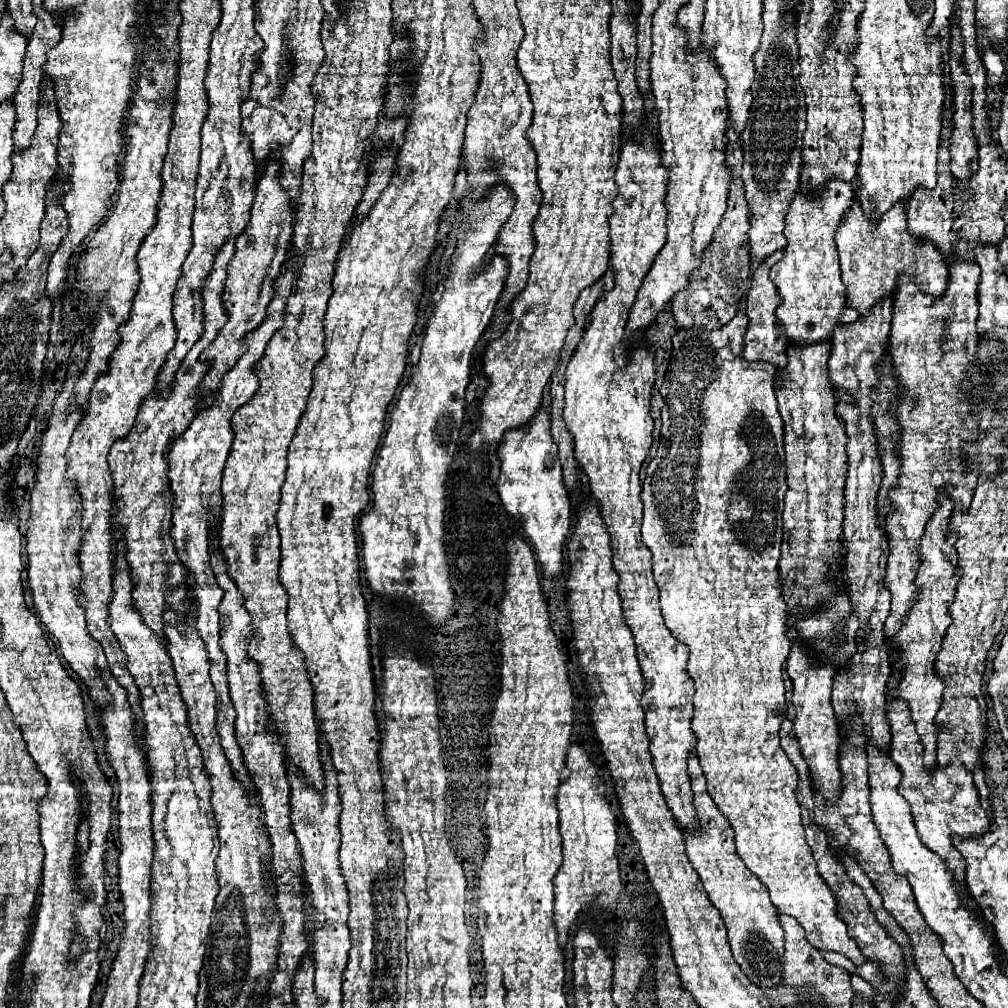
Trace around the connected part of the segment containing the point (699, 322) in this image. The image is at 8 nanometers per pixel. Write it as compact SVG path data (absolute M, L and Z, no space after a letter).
M732 140L728 142L728 174L730 174L730 194L728 194L728 208L722 216L722 224L714 234L712 244L704 252L704 264L696 268L690 276L690 284L686 290L676 294L672 300L672 316L676 320L676 330L694 330L694 332L710 332L722 328L728 320L736 316L738 302L742 300L744 292L748 290L750 278L750 244L748 244L748 228L750 228L750 210L744 198L744 184L740 178L742 160L738 144Z

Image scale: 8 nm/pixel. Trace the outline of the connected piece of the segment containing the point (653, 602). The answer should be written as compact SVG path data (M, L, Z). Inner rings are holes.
M648 130L644 132L642 144L622 140L616 184L618 196L612 204L614 214L610 222L610 262L616 270L614 288L596 302L592 322L566 368L564 424L574 438L574 458L588 476L590 494L598 502L600 516L610 534L612 564L620 576L618 594L622 598L626 624L634 634L636 654L646 682L642 708L646 712L646 732L650 736L650 752L662 794L680 828L700 834L690 776L686 772L688 756L696 750L696 734L692 732L694 680L686 670L688 646L676 640L662 620L658 586L652 574L652 554L640 536L642 486L638 474L652 444L654 422L650 418L650 390L654 384L654 354L644 342L626 344L622 340L622 330L636 292L666 242L664 196L668 172L660 162L660 150L652 144Z

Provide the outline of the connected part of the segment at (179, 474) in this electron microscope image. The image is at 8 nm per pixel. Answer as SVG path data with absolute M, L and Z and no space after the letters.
M292 252L286 254L286 262L282 264L282 270L278 274L278 278L274 280L274 298L268 306L268 314L262 320L262 324L246 334L246 340L242 340L242 344L246 344L246 352L240 356L240 360L236 362L236 366L226 372L222 376L222 388L218 388L212 394L212 404L204 406L198 416L194 416L192 424L174 440L168 460L170 460L170 470L168 470L168 478L170 478L170 488L176 496L174 500L174 518L172 518L172 538L176 540L176 552L178 558L182 560L182 564L186 566L188 572L192 572L196 576L196 592L194 598L198 600L198 614L196 614L196 628L206 644L206 652L208 658L212 660L212 668L210 668L210 676L212 676L212 684L216 688L218 694L218 734L220 734L220 744L226 750L226 756L236 772L236 778L240 780L250 780L248 778L248 770L244 768L242 762L242 752L236 744L236 736L234 736L234 718L236 712L232 708L230 702L230 692L228 692L228 680L226 680L226 656L218 644L220 638L220 622L218 622L218 604L222 600L222 588L216 586L216 574L210 566L210 532L208 532L208 512L220 508L222 504L222 494L220 494L220 480L222 480L222 468L224 462L228 458L230 446L232 446L232 414L236 412L238 406L246 404L252 394L258 388L258 376L254 374L254 364L262 358L272 334L282 328L284 322L284 308L288 302L288 292L292 290L292 282L296 276L296 256L292 256Z

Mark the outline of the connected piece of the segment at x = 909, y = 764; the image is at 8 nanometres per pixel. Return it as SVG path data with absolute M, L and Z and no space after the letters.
M890 674L888 680L888 694L886 694L886 718L890 722L892 732L892 744L890 744L890 758L898 764L902 772L902 780L898 784L898 792L910 802L914 824L918 830L918 836L926 848L936 852L946 868L954 874L954 886L960 890L962 904L976 916L980 924L988 922L984 920L980 908L976 908L976 900L972 900L972 894L966 890L966 864L960 856L958 848L952 844L952 836L960 838L980 838L990 828L990 816L980 804L980 794L974 786L972 774L960 764L960 760L952 760L948 768L936 766L932 774L928 774L922 766L922 744L918 740L918 734L914 730L914 722L910 720L908 706L898 696L892 696L892 690L896 690L896 674Z

